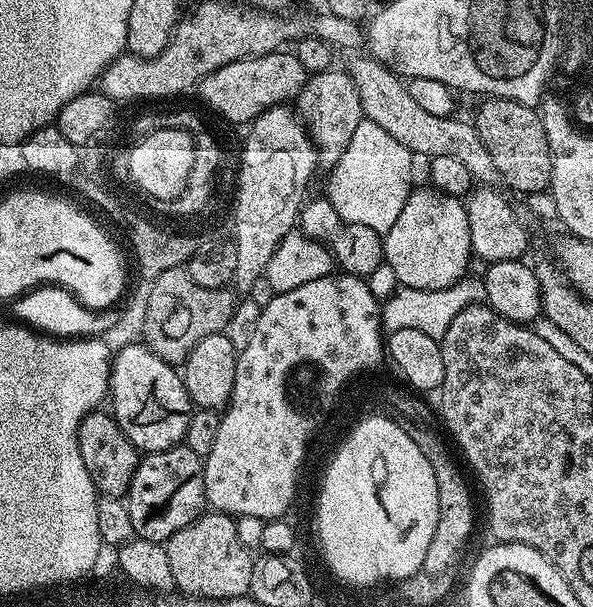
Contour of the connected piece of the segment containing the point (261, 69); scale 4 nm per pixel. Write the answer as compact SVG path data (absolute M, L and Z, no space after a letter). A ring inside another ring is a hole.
M276 50L269 55L241 59L219 67L201 79L197 92L200 92L202 100L219 115L237 124L247 124L266 108L274 108L298 95L308 75L293 52Z

